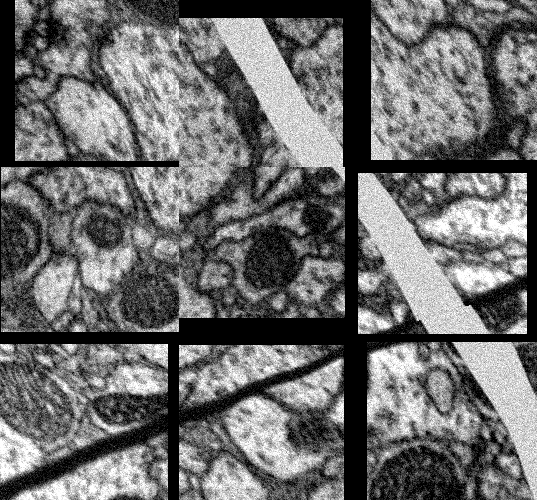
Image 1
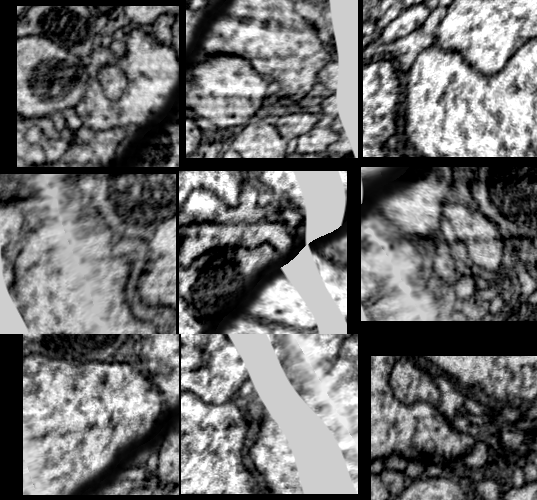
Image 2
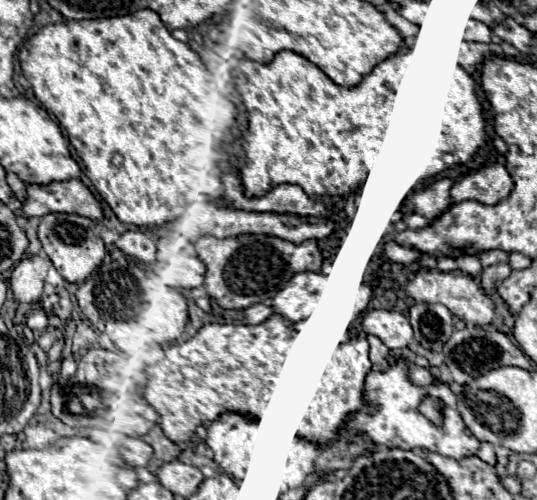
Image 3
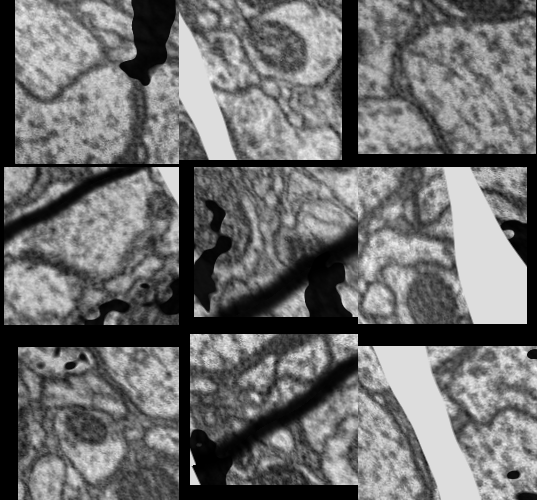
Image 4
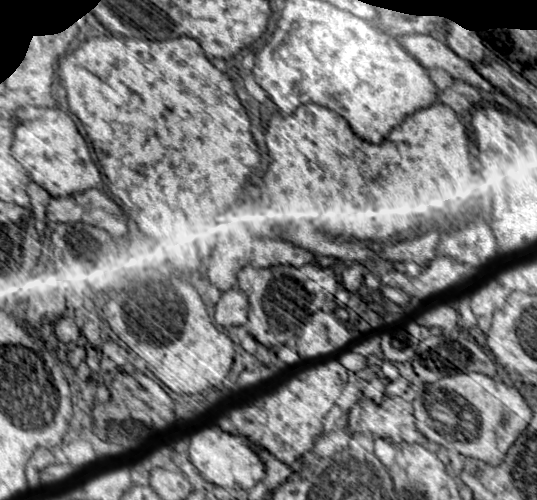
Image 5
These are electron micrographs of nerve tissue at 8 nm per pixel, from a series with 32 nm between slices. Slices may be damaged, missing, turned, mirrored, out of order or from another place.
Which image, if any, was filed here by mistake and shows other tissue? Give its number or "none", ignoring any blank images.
none

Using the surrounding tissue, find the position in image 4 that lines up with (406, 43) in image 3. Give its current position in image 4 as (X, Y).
(104, 53)

